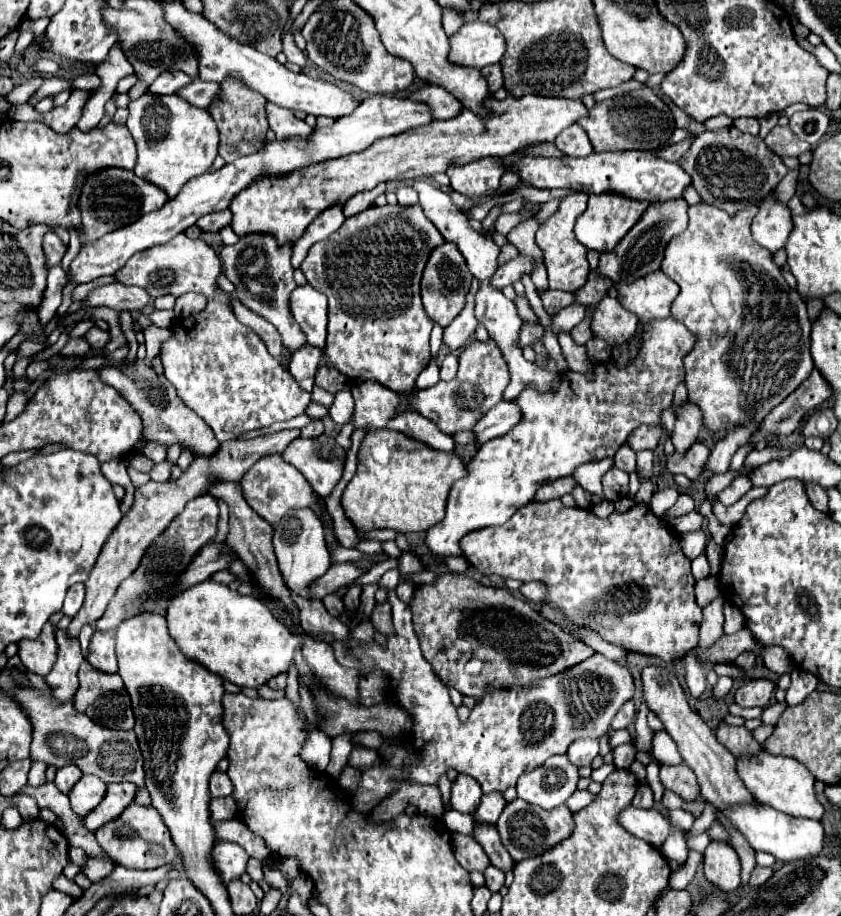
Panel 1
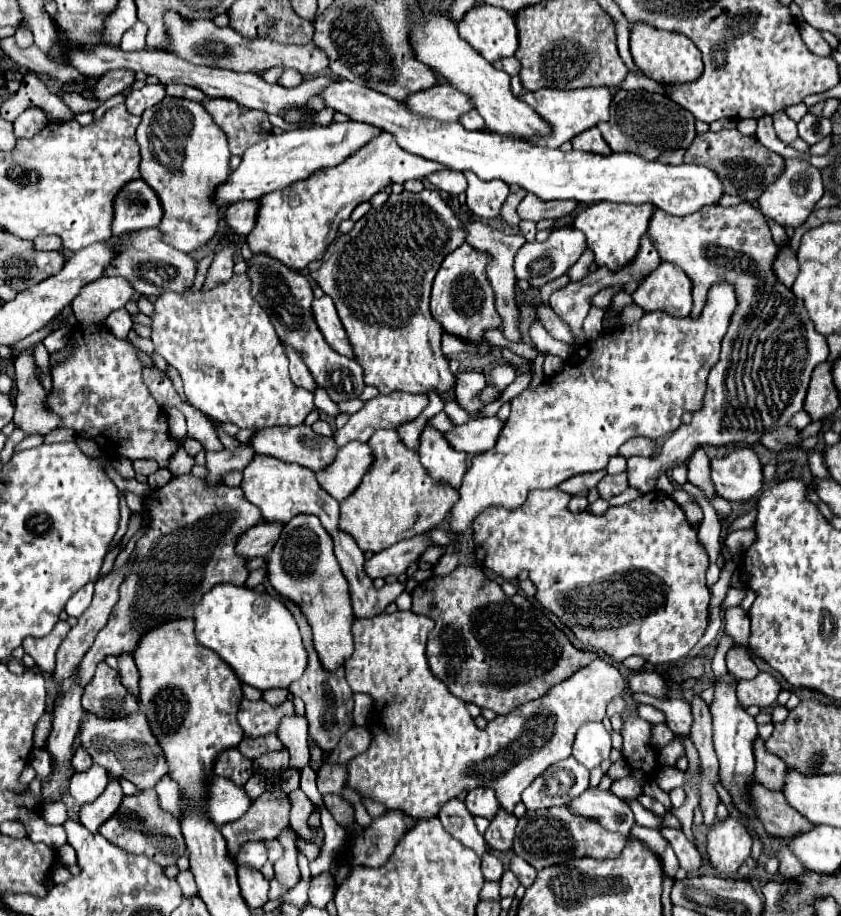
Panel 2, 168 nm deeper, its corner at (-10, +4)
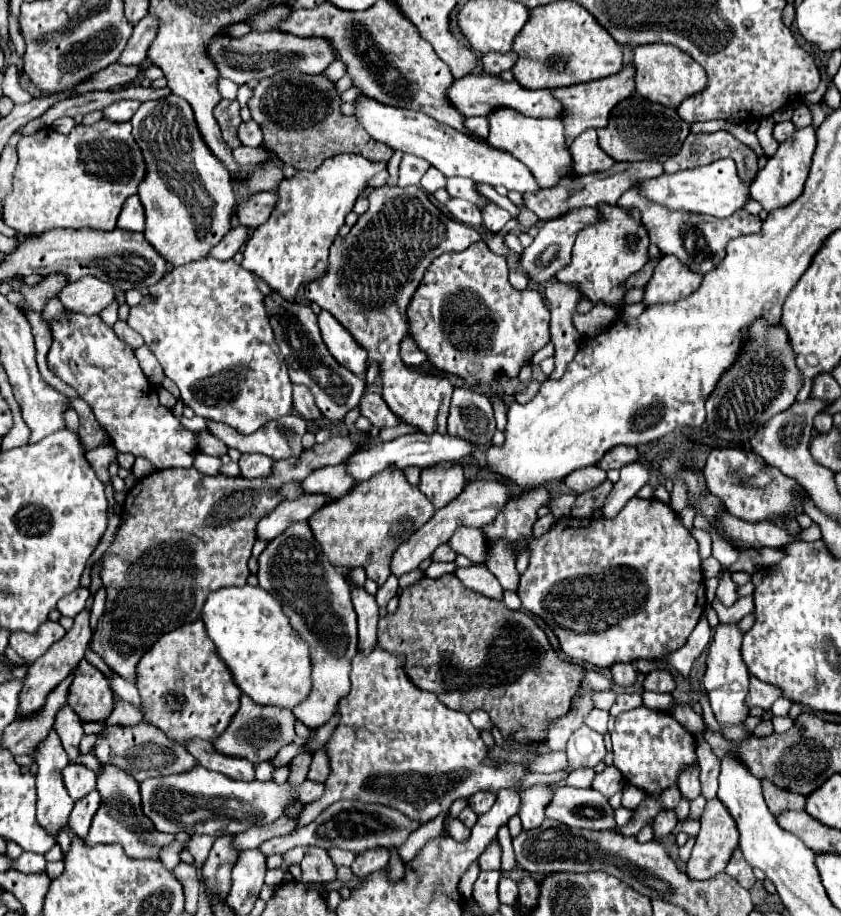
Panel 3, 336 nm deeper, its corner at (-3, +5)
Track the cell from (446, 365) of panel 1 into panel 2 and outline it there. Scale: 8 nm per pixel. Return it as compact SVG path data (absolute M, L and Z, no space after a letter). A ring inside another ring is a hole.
M464 370L456 376L456 400L458 404L466 410L466 412L476 412L482 408L482 404L478 404L476 394L482 390L482 386L486 386L486 376L482 372L476 370Z

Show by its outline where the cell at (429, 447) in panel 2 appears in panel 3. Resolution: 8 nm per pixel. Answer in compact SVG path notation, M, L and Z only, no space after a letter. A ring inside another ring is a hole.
M439 463L433 467L421 469L419 491L429 497L435 509L445 507L453 501L465 487L463 469L453 463Z

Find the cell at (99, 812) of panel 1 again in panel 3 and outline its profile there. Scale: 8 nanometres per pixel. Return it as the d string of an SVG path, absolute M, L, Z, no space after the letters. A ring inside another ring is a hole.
M91 791L87 797L83 797L81 801L75 803L71 817L69 817L69 827L77 837L83 839L87 835L91 819L93 819L95 811L99 809L99 803L101 803L101 797L97 791Z

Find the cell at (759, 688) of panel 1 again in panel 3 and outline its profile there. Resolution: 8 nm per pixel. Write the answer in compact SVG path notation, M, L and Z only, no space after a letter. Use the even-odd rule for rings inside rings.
M751 677L751 687L747 693L747 707L761 707L763 711L769 711L773 701L781 697L781 691L775 685L763 683L757 677Z

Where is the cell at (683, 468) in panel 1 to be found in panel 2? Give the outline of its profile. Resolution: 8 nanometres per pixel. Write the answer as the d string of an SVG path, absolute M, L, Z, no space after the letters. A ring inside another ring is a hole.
M748 448L736 450L724 458L712 458L710 476L716 494L734 502L744 502L762 488L762 464Z

